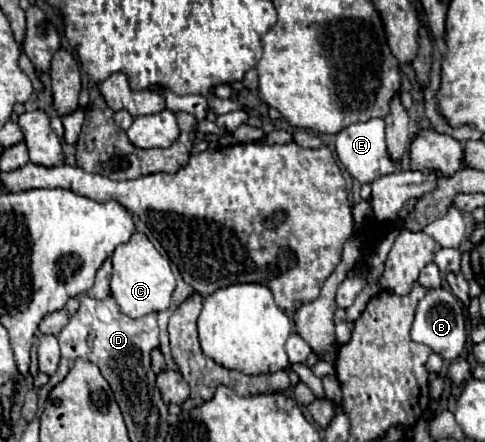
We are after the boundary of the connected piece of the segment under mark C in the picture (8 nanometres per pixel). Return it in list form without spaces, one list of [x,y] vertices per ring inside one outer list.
[[[134,232],[126,244],[120,244],[112,256],[112,296],[116,298],[122,312],[128,316],[146,316],[152,312],[168,310],[170,298],[176,286],[170,262],[154,248],[154,244],[142,232]]]

